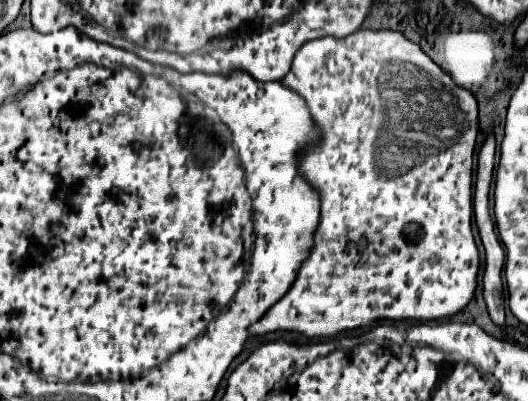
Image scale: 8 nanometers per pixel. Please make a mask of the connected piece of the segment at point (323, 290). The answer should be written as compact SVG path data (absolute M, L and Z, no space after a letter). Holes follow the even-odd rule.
M358 30L344 38L328 36L328 38L318 38L316 42L306 42L298 50L292 70L284 76L282 84L306 100L314 124L322 128L320 142L316 146L306 148L308 152L304 156L308 158L300 158L302 176L320 194L320 224L314 234L314 246L308 258L302 262L294 284L256 324L250 326L250 336L264 336L270 332L294 332L306 338L334 338L340 332L356 330L360 326L370 326L378 320L424 322L424 320L448 318L464 310L474 298L478 286L478 270L480 270L480 254L472 234L472 166L474 166L472 162L474 162L474 144L478 138L478 100L474 98L474 94L466 88L456 86L446 70L442 70L436 62L432 62L432 58L424 54L424 50L416 42L408 40L404 34L396 30ZM384 122L392 122L392 132L394 130L406 134L412 132L414 150L426 150L426 158L376 158L380 126ZM360 238L368 240L362 252L358 252Z

